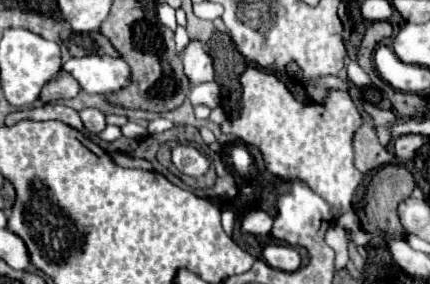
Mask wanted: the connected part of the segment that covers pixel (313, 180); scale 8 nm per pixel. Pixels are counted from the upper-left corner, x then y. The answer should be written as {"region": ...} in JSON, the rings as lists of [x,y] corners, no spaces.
{"region":[[[247,68],[241,74],[243,110],[239,120],[223,122],[221,130],[235,134],[245,144],[261,150],[269,172],[283,180],[299,178],[309,184],[315,194],[326,195],[330,203],[342,204],[336,219],[353,209],[355,190],[363,182],[363,174],[353,164],[353,134],[363,118],[347,92],[329,92],[325,104],[301,104],[293,98],[285,84],[269,84],[269,74],[259,68]]]}

